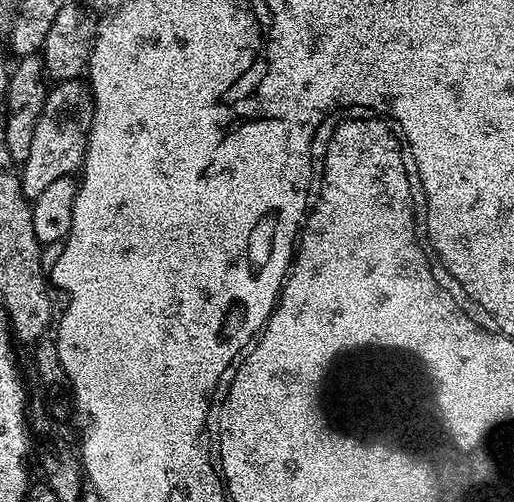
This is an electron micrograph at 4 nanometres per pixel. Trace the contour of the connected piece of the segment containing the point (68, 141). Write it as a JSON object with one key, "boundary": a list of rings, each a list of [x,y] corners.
{"boundary":[[[87,81],[56,82],[49,89],[42,116],[38,116],[38,128],[34,128],[30,156],[22,164],[24,174],[19,175],[20,188],[25,198],[34,200],[42,196],[42,192],[46,192],[47,186],[54,184],[54,180],[75,175],[83,167],[95,107],[96,103],[92,101],[92,91]]]}

